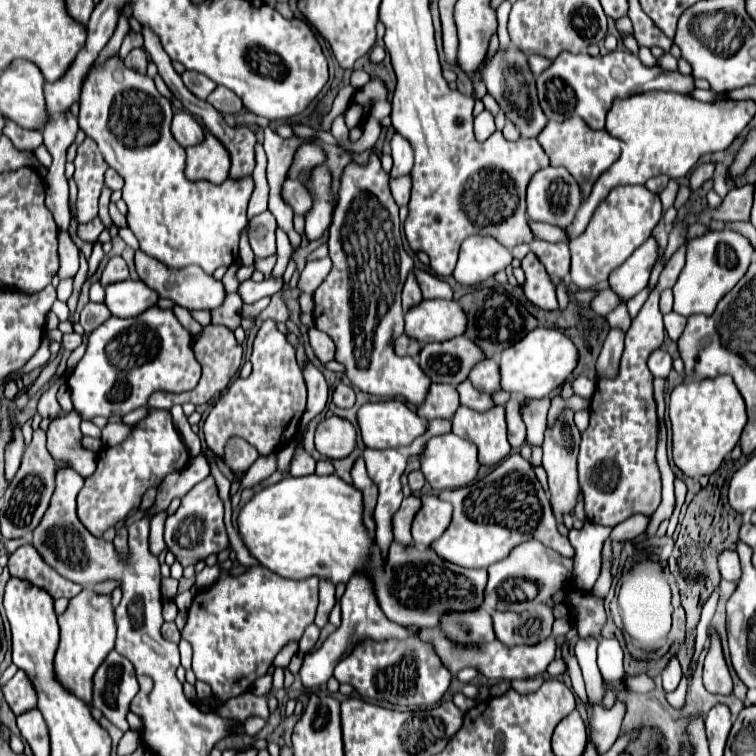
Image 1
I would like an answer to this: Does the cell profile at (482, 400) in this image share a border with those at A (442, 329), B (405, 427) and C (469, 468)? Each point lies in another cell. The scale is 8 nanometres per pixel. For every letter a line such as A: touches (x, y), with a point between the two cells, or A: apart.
A: apart
B: apart
C: apart

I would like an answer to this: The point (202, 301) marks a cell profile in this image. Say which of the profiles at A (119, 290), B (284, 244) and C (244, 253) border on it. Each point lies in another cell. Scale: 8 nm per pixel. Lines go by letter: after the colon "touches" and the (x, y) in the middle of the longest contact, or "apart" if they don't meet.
A: touches (149, 287)
B: apart
C: apart

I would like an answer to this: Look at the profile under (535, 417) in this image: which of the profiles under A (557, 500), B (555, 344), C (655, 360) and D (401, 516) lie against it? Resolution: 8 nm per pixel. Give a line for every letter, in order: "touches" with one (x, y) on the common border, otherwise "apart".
A: touches (543, 436)
B: touches (538, 398)
C: apart
D: apart

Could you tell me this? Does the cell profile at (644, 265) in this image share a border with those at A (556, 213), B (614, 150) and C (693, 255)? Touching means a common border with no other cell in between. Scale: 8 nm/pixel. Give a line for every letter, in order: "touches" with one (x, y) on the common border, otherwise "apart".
A: apart
B: apart
C: apart

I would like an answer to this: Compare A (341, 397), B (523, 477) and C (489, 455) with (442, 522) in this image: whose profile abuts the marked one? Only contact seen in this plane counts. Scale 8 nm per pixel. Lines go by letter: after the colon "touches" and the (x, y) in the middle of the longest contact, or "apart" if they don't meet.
A: apart
B: touches (450, 517)
C: apart

